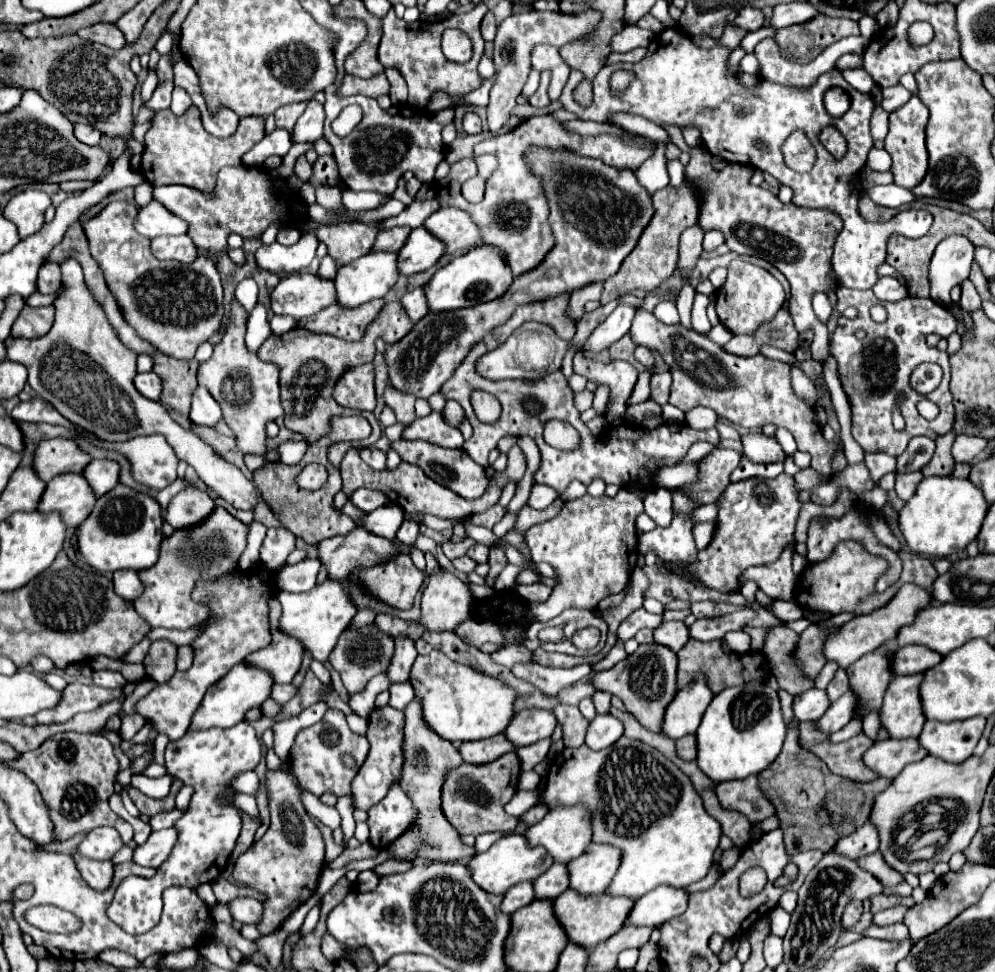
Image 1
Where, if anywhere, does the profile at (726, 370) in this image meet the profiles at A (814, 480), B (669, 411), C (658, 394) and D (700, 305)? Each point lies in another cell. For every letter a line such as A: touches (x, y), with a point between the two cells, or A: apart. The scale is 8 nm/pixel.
A: touches (816, 471)
B: touches (676, 407)
C: touches (670, 385)
D: touches (697, 331)

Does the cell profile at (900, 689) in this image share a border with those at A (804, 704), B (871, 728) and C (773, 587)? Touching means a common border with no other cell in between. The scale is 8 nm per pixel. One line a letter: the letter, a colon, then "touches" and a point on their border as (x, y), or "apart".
A: apart
B: touches (878, 718)
C: apart

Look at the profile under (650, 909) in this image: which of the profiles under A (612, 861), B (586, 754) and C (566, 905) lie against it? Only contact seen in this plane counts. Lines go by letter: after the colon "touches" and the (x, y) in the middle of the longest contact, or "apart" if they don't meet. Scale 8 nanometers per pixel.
A: apart
B: touches (658, 887)
C: touches (629, 912)

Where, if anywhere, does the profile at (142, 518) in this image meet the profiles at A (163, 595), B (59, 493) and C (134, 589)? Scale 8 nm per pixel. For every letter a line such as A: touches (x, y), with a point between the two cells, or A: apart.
A: touches (157, 557)
B: touches (89, 514)
C: touches (124, 569)

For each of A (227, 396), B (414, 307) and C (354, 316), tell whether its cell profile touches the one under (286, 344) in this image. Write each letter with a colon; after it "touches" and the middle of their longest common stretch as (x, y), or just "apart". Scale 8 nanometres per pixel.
A: touches (278, 380)
B: touches (406, 312)
C: touches (340, 337)

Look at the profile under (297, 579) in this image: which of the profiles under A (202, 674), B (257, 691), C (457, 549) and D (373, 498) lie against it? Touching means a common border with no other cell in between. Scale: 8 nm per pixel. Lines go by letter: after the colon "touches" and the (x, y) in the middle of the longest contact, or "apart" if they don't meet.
A: touches (275, 573)
B: apart
C: apart
D: apart

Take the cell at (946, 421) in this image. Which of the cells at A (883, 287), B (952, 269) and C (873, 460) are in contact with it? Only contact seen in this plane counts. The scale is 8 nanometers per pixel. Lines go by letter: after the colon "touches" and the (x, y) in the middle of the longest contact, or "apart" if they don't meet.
A: touches (886, 300)
B: touches (938, 302)
C: touches (883, 453)

